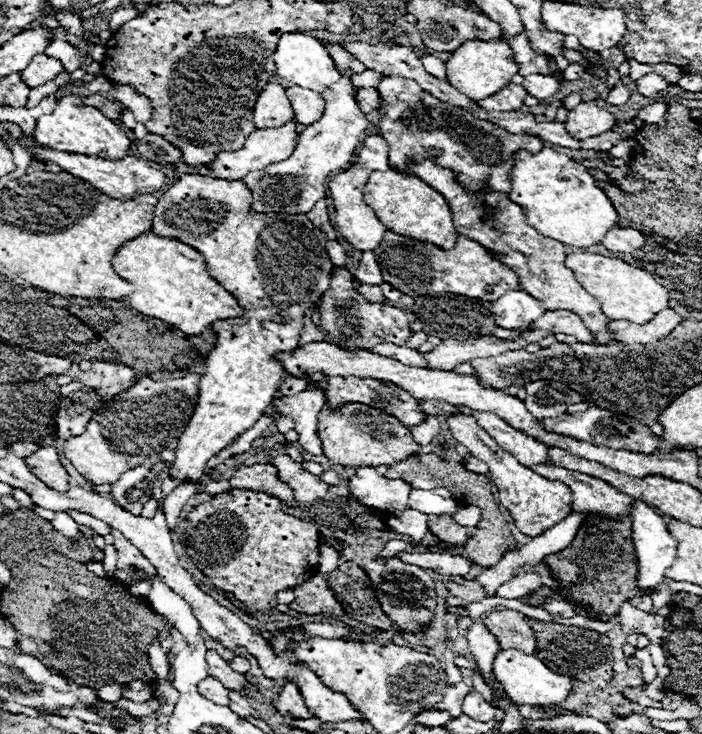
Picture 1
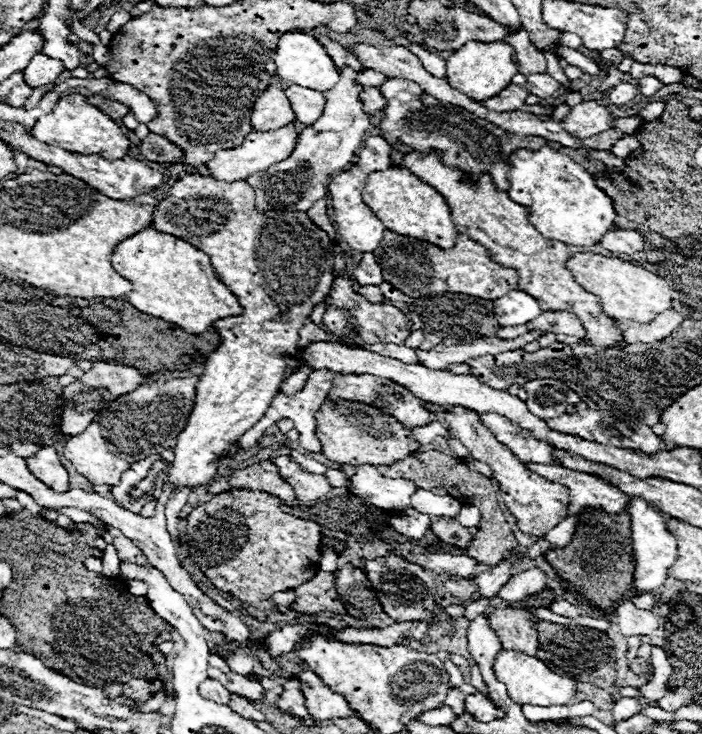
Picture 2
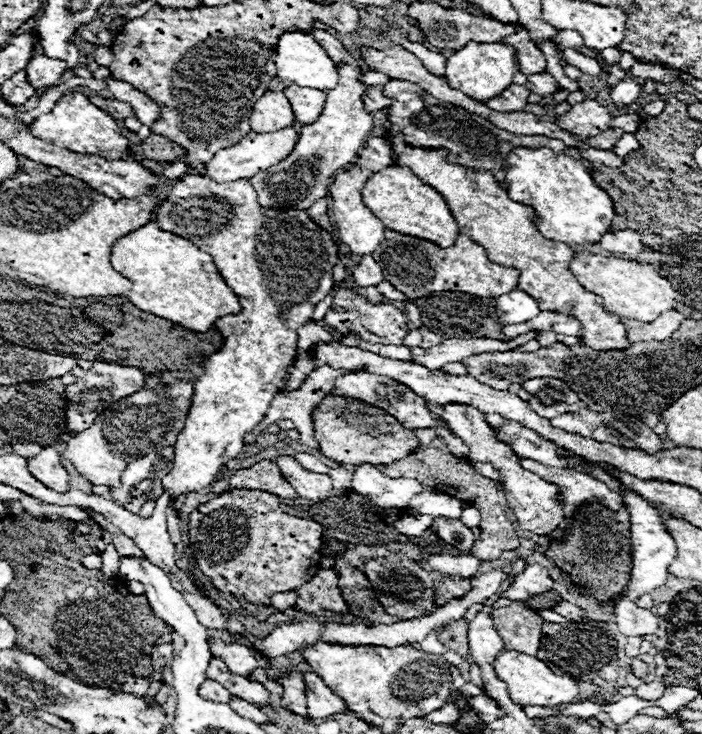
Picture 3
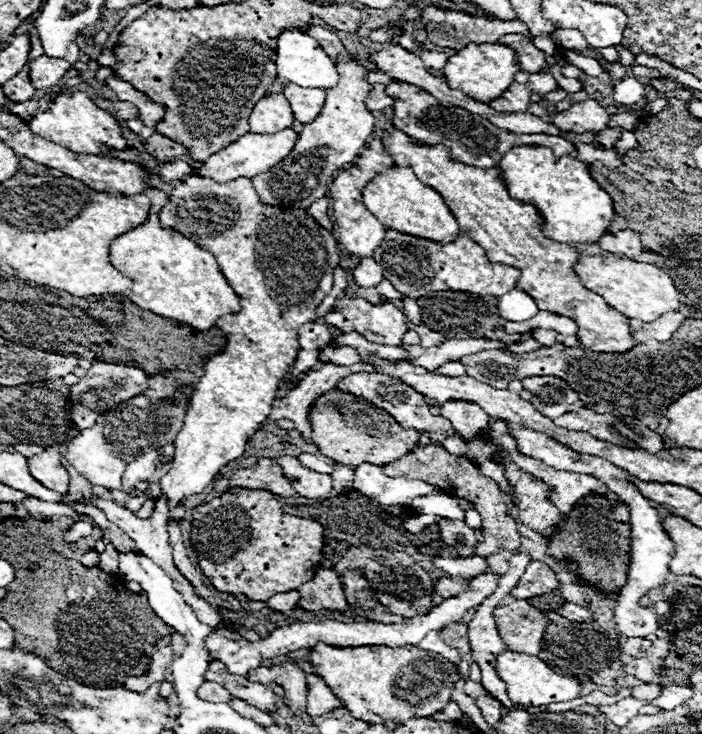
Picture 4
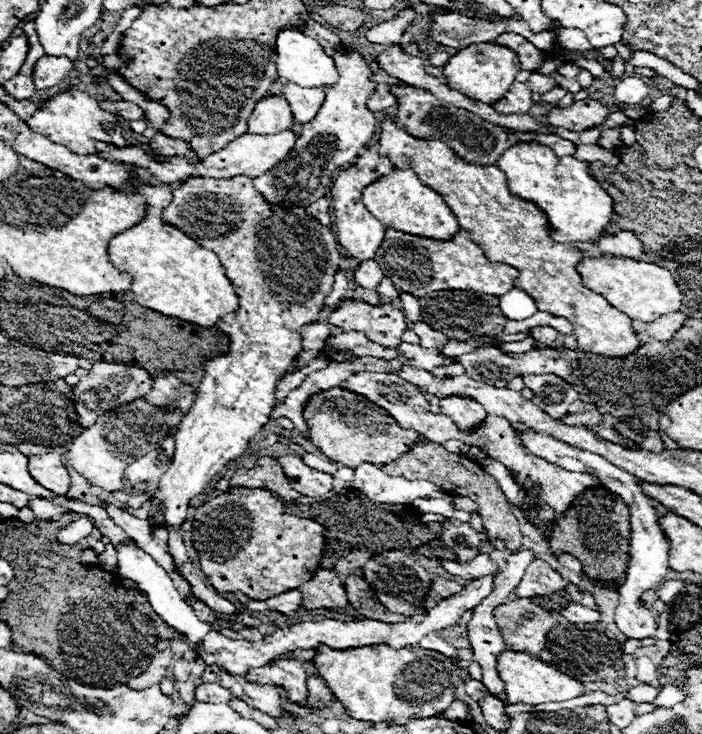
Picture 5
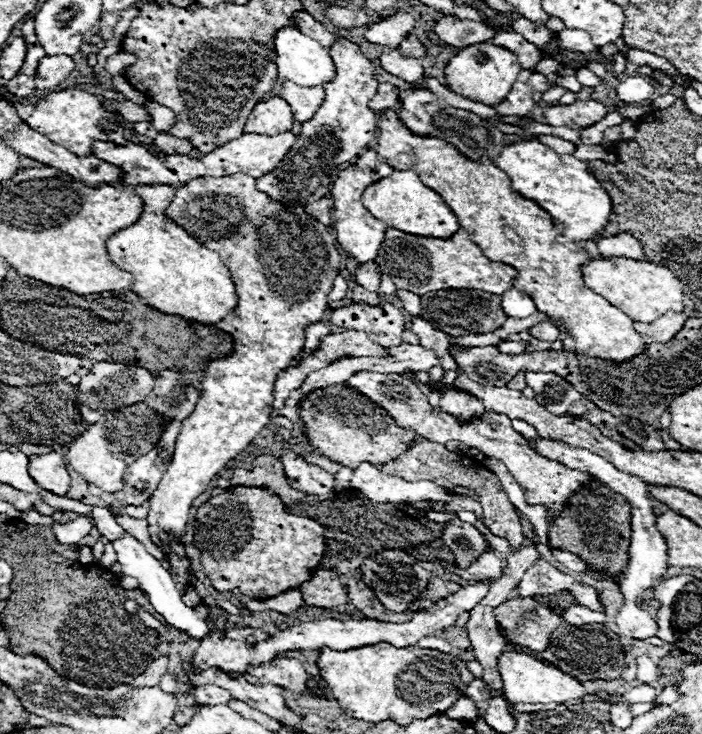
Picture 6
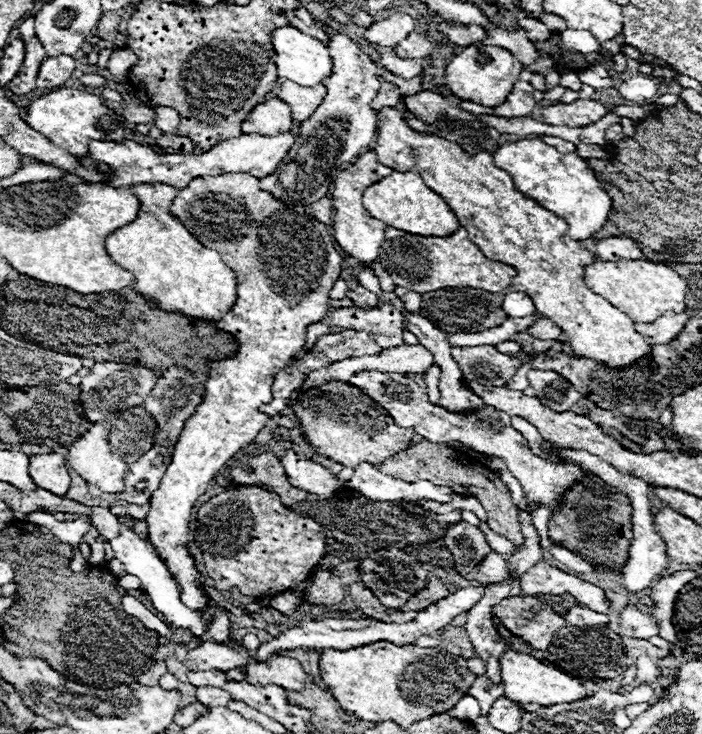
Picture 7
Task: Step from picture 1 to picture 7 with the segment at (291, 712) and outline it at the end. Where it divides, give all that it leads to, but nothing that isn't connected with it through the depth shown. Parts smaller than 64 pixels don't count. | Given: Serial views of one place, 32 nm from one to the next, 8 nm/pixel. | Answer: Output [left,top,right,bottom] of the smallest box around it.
[246,654,306,692]

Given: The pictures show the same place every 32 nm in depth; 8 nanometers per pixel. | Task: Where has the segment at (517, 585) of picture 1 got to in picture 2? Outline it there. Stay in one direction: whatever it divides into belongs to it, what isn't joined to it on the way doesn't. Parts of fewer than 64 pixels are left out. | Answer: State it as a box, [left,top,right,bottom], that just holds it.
[498,568,548,600]

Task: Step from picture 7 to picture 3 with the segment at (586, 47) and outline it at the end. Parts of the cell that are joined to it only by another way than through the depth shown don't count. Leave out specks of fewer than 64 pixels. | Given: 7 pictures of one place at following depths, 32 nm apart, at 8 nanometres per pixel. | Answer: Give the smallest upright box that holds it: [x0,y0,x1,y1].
[556,30,584,50]

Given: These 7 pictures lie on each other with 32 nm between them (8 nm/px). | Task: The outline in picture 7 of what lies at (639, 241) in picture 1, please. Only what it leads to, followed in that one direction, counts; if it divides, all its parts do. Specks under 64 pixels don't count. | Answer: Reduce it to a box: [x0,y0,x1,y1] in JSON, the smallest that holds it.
[596,236,644,260]

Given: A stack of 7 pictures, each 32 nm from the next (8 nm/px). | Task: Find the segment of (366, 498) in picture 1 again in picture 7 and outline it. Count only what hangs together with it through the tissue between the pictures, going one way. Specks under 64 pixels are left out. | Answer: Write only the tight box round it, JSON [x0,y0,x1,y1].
[350,462,456,502]

